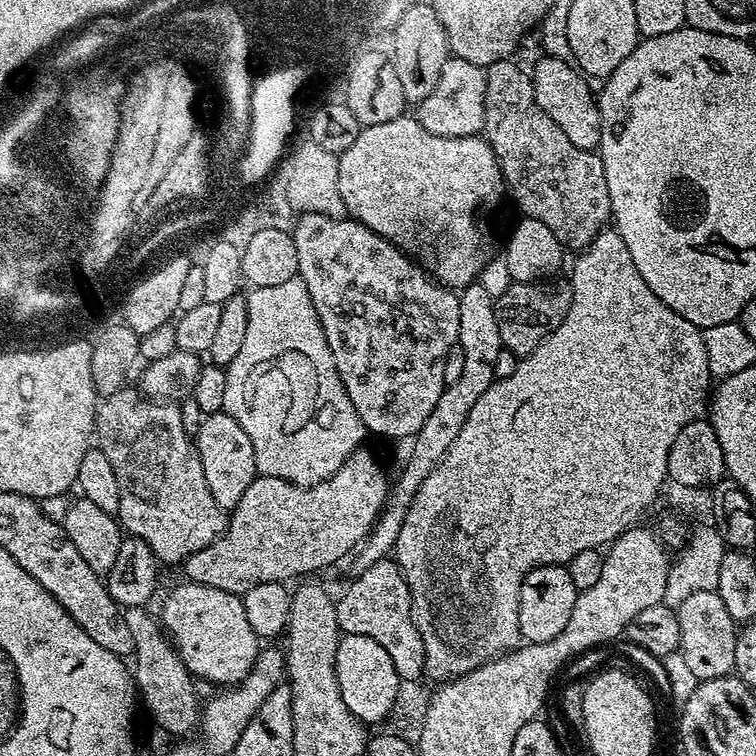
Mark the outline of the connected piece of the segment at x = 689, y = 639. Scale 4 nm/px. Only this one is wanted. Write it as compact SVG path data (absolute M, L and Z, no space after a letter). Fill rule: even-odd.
M716 591L691 594L676 608L680 627L680 653L686 658L697 682L713 680L733 671L734 648L738 633L737 621L730 618L726 605Z

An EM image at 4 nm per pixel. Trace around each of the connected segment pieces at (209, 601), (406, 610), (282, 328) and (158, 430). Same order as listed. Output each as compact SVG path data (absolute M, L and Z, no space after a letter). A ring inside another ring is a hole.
M183 583L169 594L162 615L162 627L180 661L201 681L224 684L220 686L239 685L247 679L262 651L261 637L246 618L243 599L237 593L214 590L212 586Z
M385 558L374 562L370 570L359 573L357 580L344 592L344 597L336 600L336 613L341 633L346 636L374 638L386 654L390 654L390 662L394 662L394 670L398 670L401 681L416 680L425 675L424 647L420 631L412 615L412 593L400 572L395 559Z
M298 274L290 278L290 282L252 288L249 293L246 299L250 323L246 326L242 351L234 362L226 365L228 377L223 411L234 417L246 434L250 434L250 442L256 440L255 448L260 448L260 440L272 440L272 448L264 444L264 468L268 468L264 475L289 480L300 488L310 488L329 480L344 465L348 456L363 445L360 443L366 437L366 429L334 366L334 354L310 302L306 282L302 282ZM260 428L272 428L272 432L264 432L264 436L260 436Z
M125 386L120 391L115 392L112 396L105 396L99 401L96 410L96 430L94 433L95 443L102 450L102 454L106 454L106 458L110 458L110 467L114 469L114 478L118 478L118 506L120 507L118 519L122 525L123 531L129 537L136 537L150 546L150 550L156 556L157 561L168 564L179 565L190 554L194 554L198 550L202 550L206 546L210 546L210 542L217 540L224 529L228 527L228 516L226 509L218 506L218 502L214 502L214 494L210 494L210 486L206 486L206 474L202 474L202 462L200 456L196 452L196 445L190 432L184 429L184 420L180 417L180 412L175 403L161 402L155 398L149 398L139 391L131 392L131 387Z

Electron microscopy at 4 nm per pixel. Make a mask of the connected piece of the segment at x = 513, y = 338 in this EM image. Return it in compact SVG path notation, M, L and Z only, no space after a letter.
M537 282L534 284L509 283L509 288L501 296L495 297L494 318L498 321L500 343L512 351L517 358L529 356L538 345L566 318L572 301L572 285Z

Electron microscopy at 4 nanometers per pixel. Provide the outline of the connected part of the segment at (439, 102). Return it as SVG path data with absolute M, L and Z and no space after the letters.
M450 56L438 84L417 105L416 119L428 132L438 137L468 137L479 135L485 124L485 69L465 59Z

